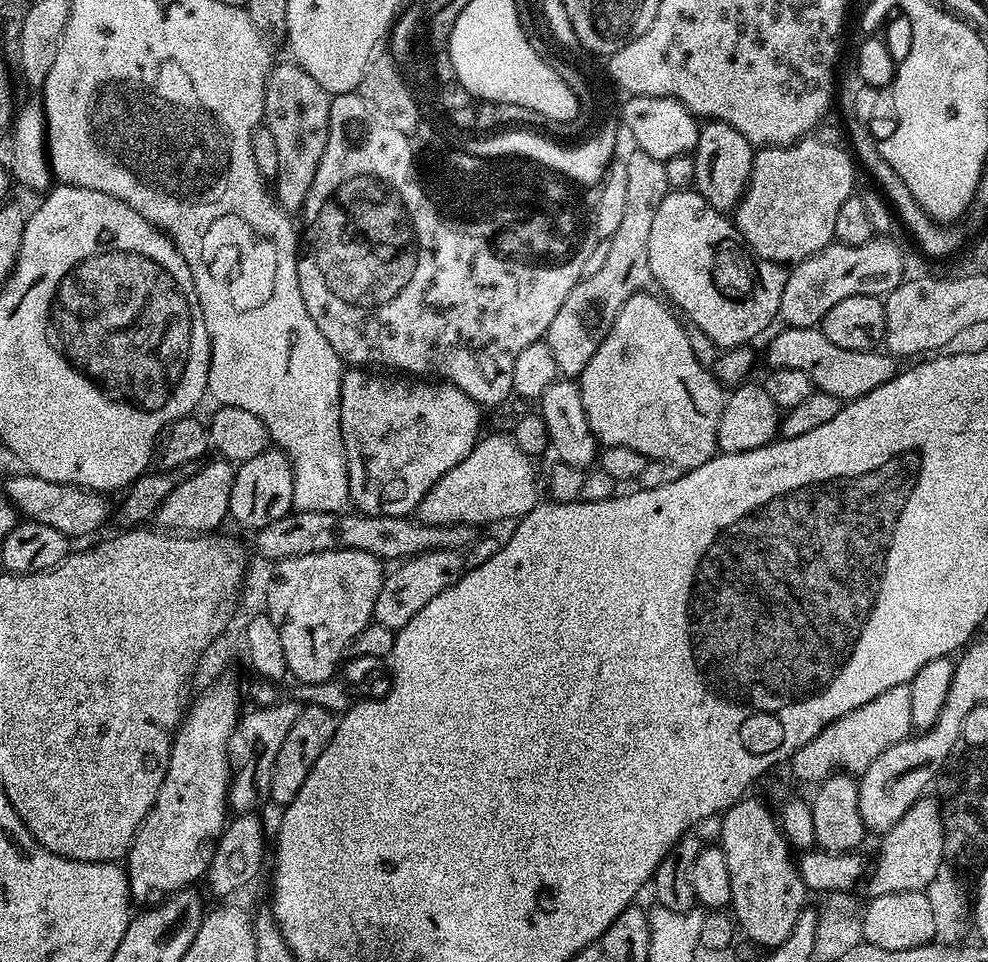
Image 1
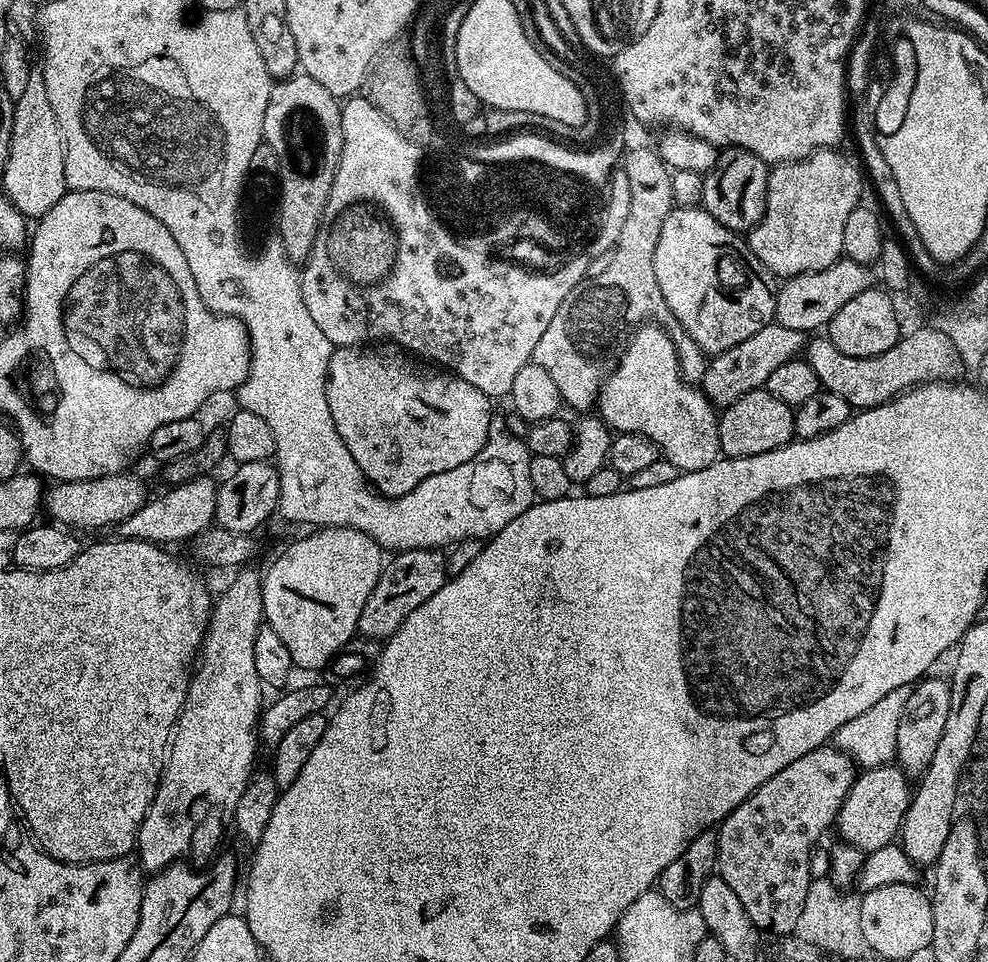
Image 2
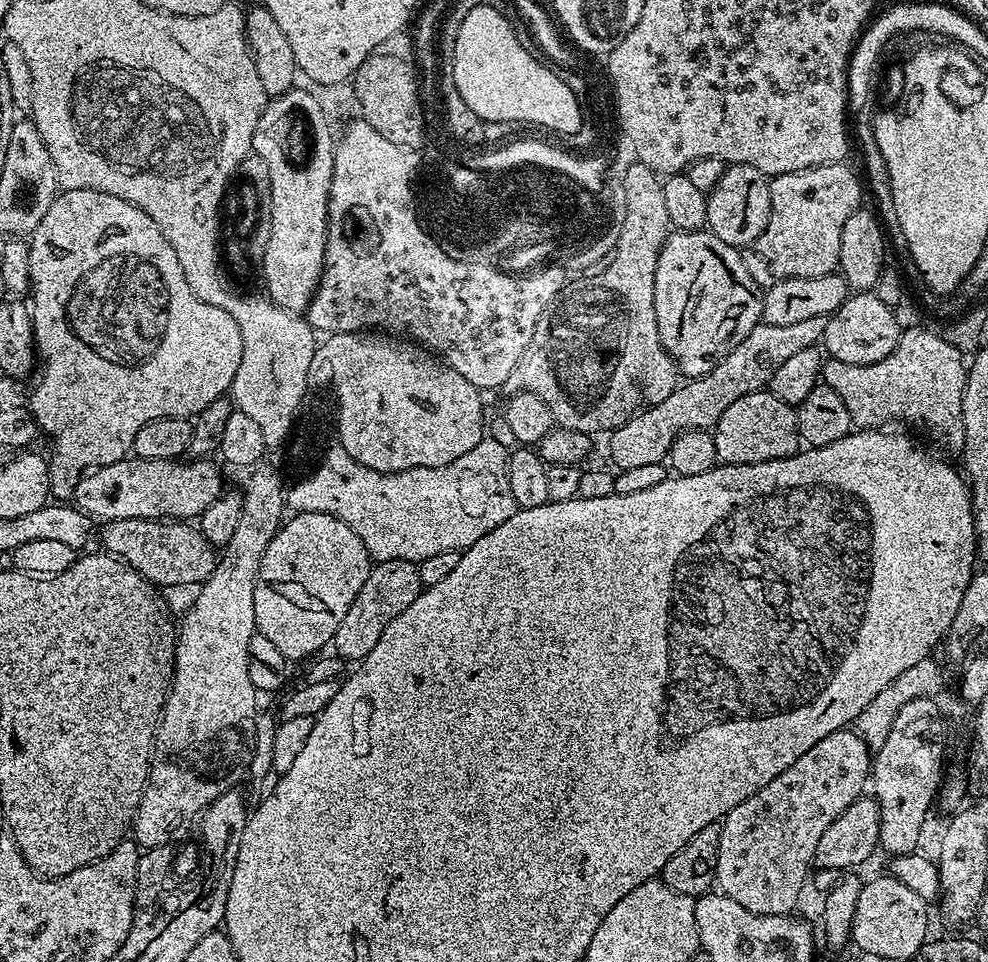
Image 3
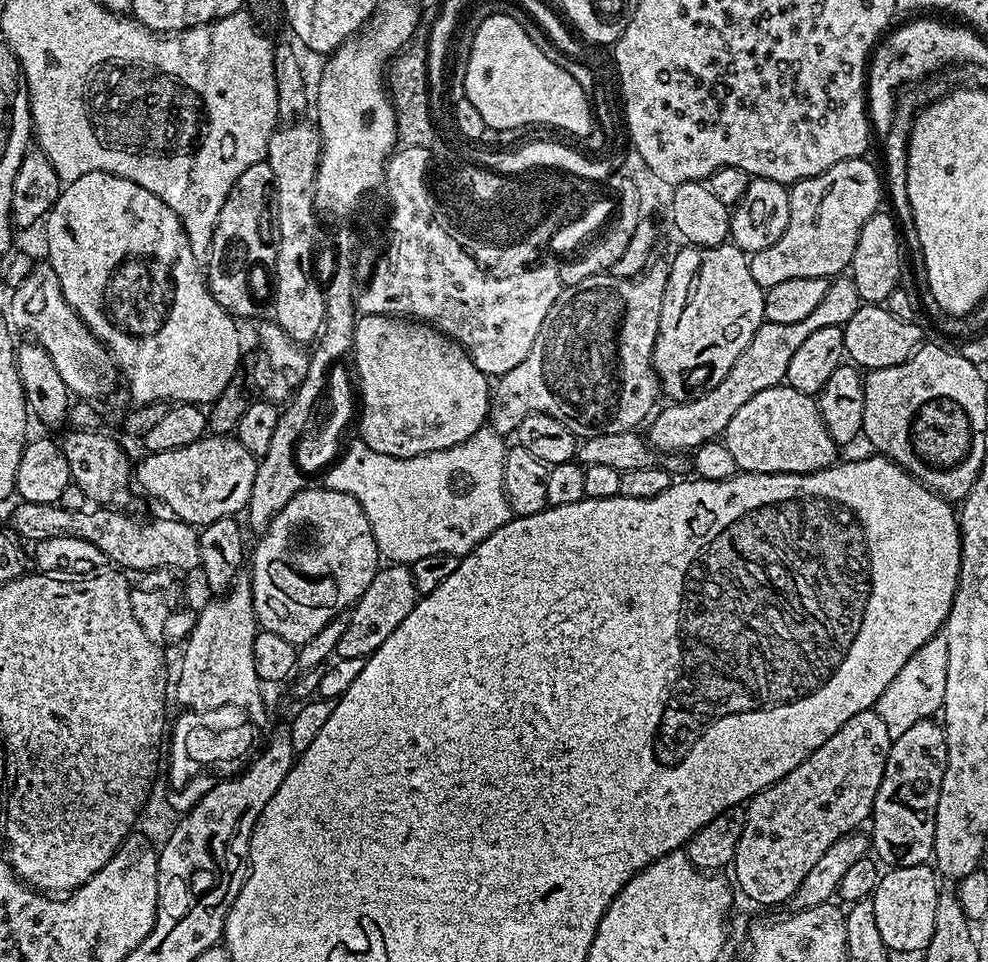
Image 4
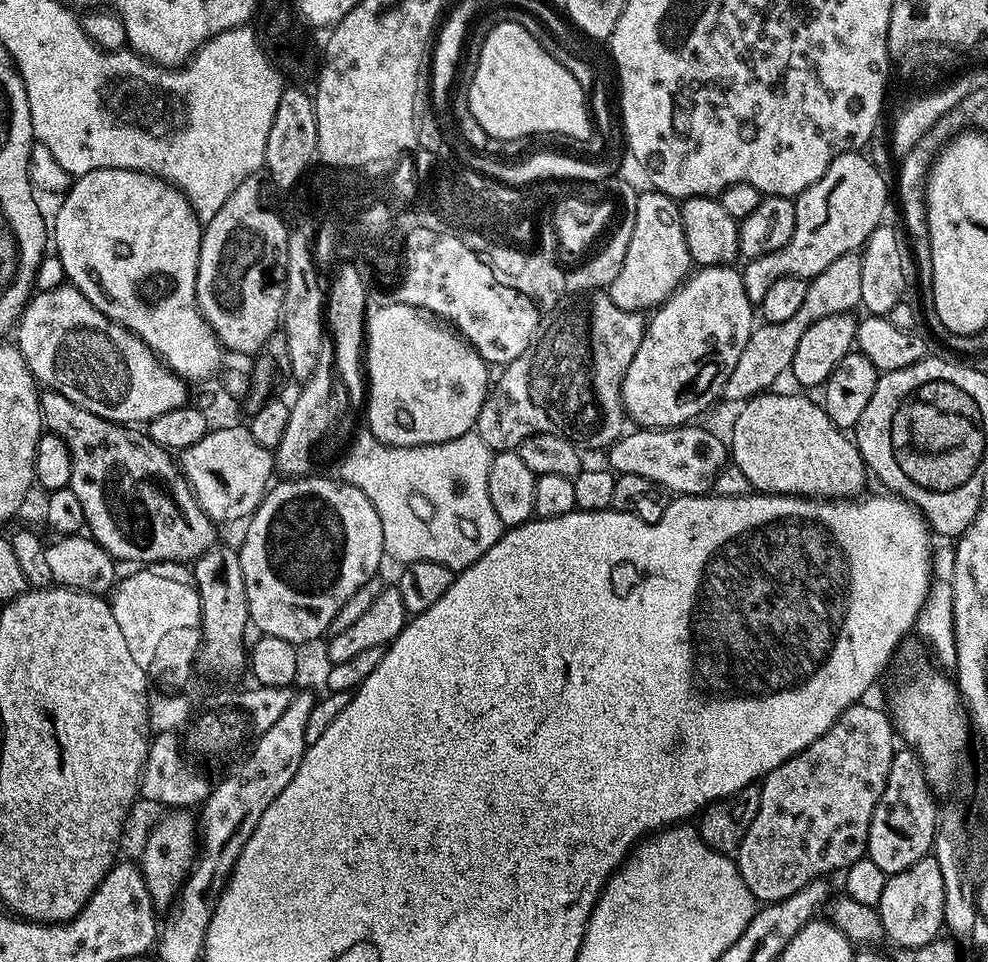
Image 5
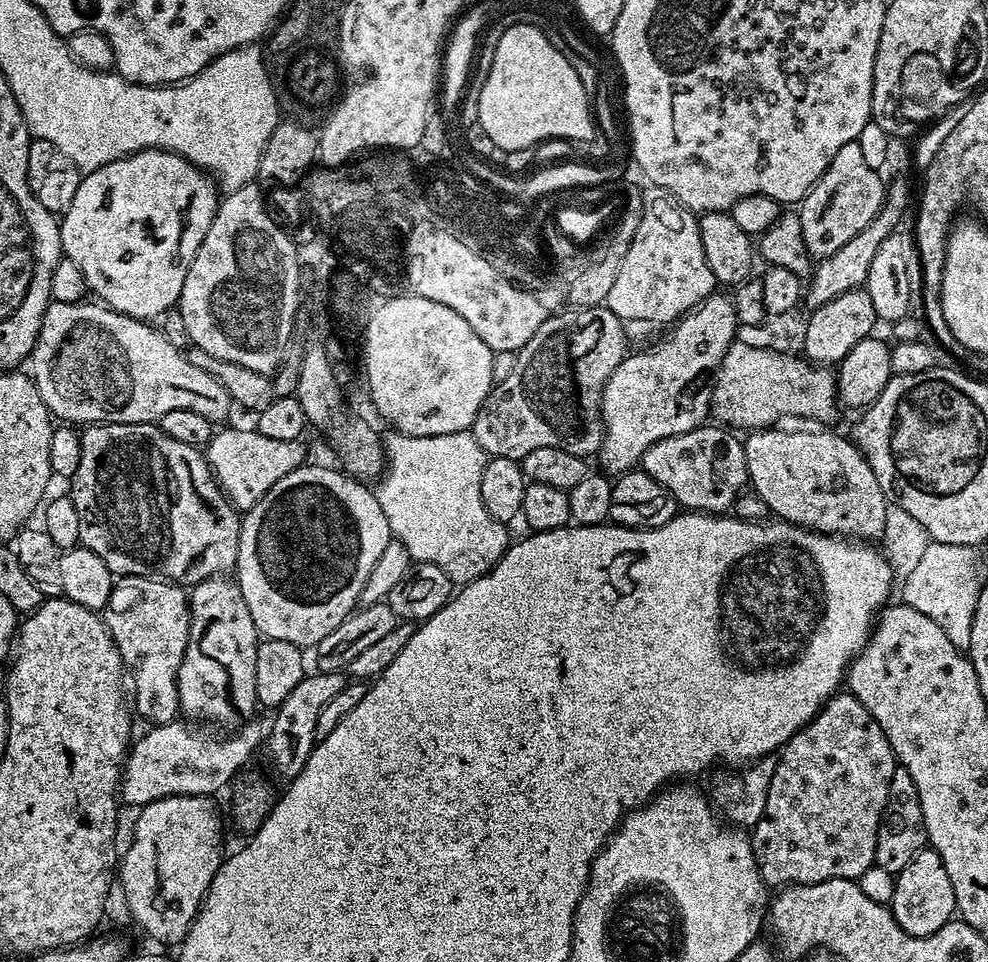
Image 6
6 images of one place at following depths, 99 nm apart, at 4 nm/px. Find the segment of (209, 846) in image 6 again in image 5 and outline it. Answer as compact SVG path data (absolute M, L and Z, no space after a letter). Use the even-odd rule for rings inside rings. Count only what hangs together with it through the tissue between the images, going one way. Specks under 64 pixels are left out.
M172 810L169 813L149 830L144 840L144 853L138 857L140 871L144 873L152 904L157 910L168 910L175 905L198 855L197 817L188 810Z

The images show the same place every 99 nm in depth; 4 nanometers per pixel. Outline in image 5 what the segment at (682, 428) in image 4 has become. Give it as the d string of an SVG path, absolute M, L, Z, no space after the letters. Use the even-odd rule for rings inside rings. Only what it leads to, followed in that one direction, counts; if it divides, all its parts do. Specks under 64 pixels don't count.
M856 252L842 254L842 258L830 262L830 266L820 268L817 273L816 277L808 280L806 299L791 318L786 318L786 322L761 323L753 327L750 338L746 342L746 350L742 350L742 358L738 358L736 369L724 384L723 399L747 402L753 396L769 391L775 385L772 383L783 372L785 375L791 369L794 350L798 350L798 342L802 339L802 334L806 334L806 330L810 330L810 326L818 322L818 318L830 318L830 314L843 312L855 313L861 307L862 262Z

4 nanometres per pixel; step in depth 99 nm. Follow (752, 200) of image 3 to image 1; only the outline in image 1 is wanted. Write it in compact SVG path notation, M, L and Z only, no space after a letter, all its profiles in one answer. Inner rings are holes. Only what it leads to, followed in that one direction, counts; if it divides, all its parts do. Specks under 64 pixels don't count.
M710 120L700 124L700 133L694 153L694 185L712 208L728 214L735 209L748 189L748 179L752 173L754 146L734 126L726 126L721 120Z

